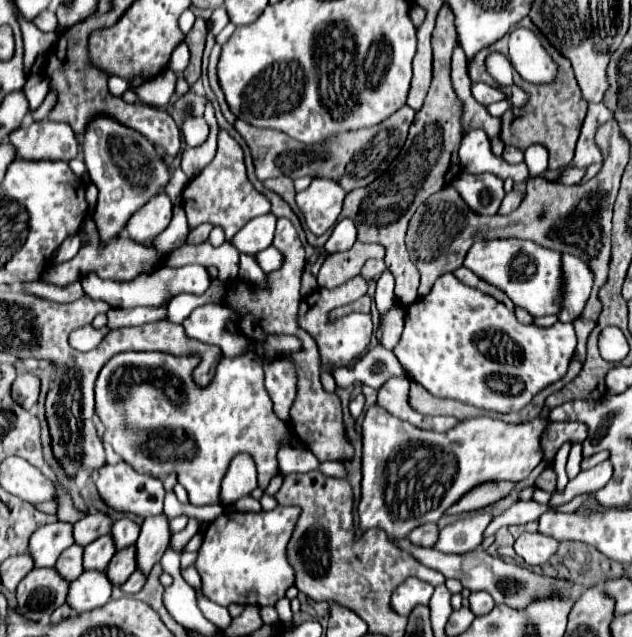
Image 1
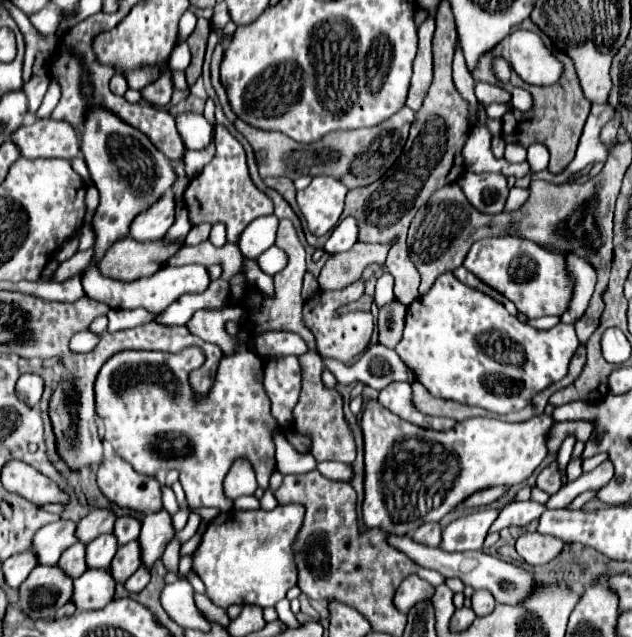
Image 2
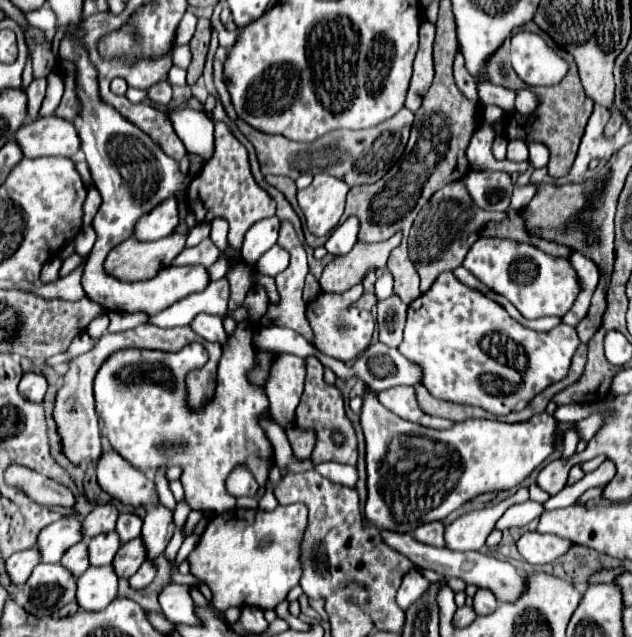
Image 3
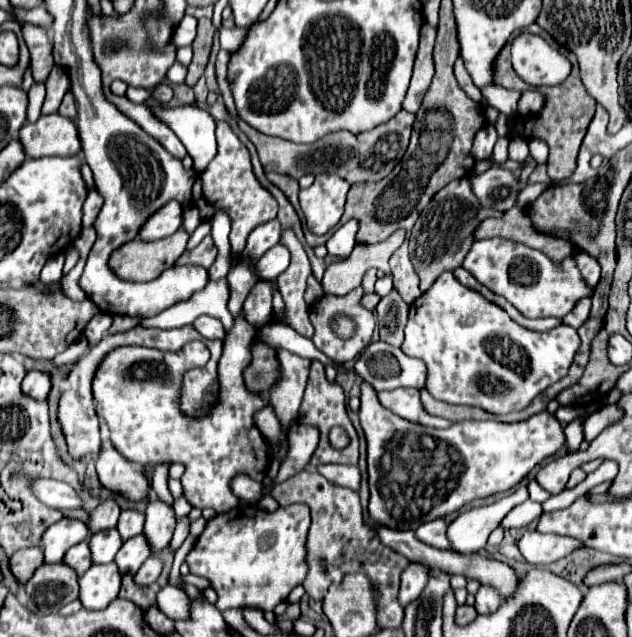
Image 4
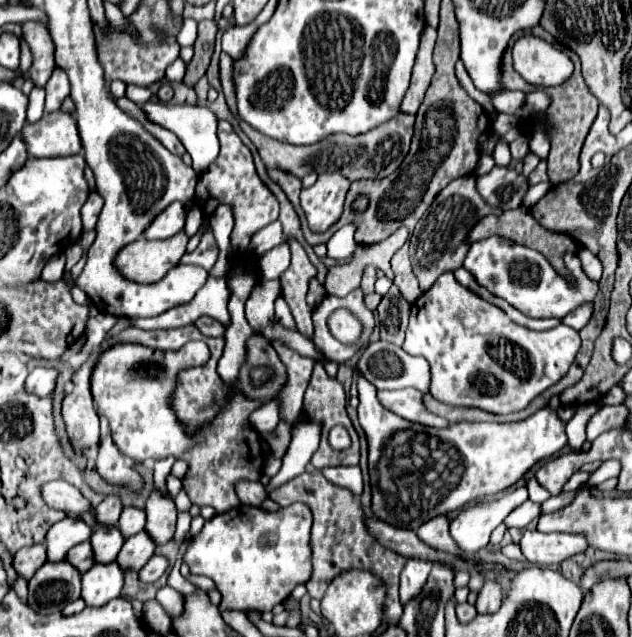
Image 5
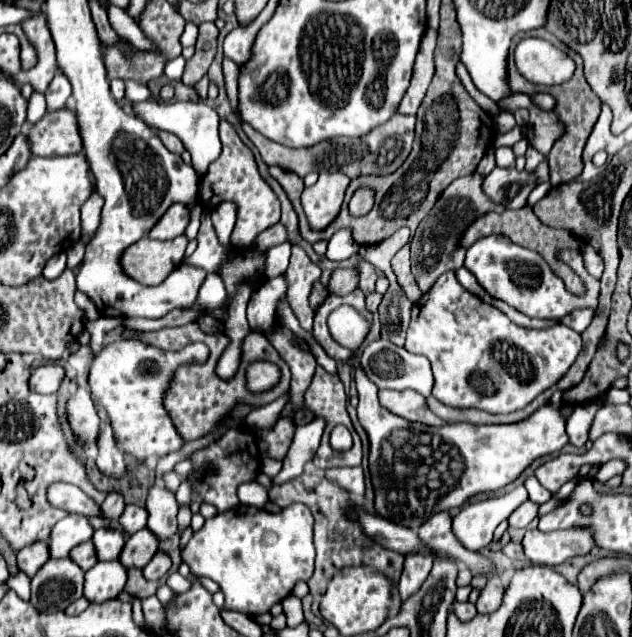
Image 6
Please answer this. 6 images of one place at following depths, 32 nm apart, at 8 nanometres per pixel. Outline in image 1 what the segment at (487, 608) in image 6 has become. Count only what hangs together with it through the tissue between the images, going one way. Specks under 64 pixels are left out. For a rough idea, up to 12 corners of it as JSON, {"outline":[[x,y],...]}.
{"outline":[[472,592],[470,610],[476,616],[488,614],[494,608],[492,596]]}

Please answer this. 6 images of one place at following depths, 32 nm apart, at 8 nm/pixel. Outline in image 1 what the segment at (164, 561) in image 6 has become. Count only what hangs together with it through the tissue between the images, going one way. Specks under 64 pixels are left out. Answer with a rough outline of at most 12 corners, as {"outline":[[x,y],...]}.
{"outline":[[134,574],[120,586],[126,594],[136,594],[144,586],[146,576]]}

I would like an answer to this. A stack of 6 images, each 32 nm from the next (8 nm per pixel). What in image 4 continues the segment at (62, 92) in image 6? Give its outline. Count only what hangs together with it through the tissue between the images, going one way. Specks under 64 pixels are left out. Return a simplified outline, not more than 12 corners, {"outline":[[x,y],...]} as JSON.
{"outline":[[54,66],[46,80],[42,114],[54,114],[66,90],[68,74]]}

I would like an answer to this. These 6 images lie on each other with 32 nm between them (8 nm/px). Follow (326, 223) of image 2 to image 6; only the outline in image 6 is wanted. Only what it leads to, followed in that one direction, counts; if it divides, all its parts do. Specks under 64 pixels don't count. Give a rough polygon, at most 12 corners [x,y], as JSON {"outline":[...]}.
{"outline":[[320,172],[304,188],[302,206],[313,229],[336,220],[350,178]]}

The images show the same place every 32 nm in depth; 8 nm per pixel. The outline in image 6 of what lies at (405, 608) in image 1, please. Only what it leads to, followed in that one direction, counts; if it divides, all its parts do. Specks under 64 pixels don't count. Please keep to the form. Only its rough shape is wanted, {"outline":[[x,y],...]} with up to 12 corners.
{"outline":[[408,554],[400,578],[402,602],[420,590],[430,554]]}

